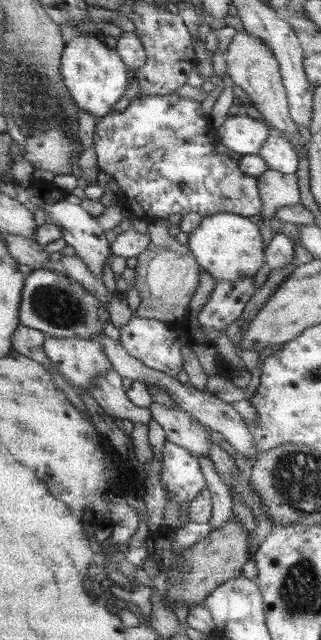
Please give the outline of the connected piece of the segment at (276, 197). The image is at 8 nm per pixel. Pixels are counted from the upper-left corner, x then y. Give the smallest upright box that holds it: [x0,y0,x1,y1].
[256,168,300,249]

